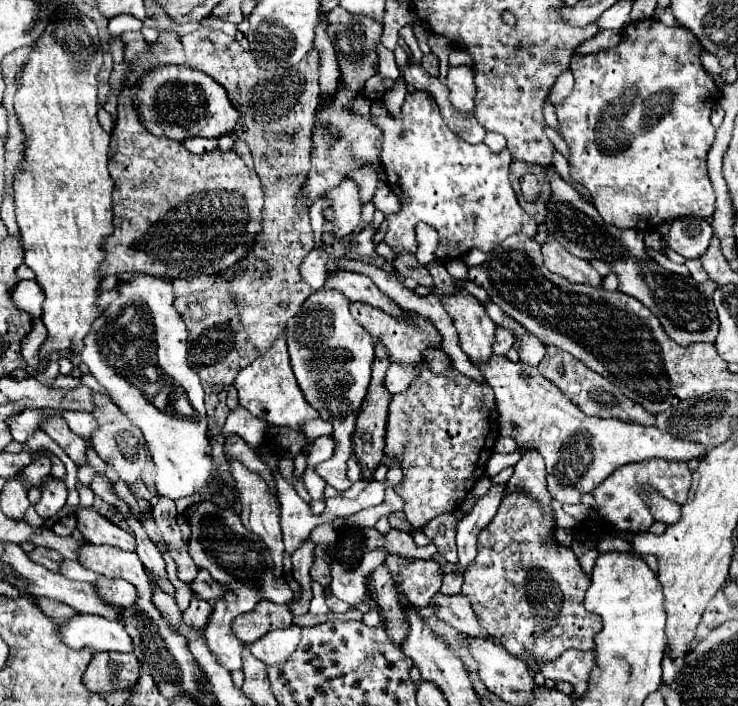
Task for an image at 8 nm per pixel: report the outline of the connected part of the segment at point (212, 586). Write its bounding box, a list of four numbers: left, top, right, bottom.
[188,570,222,600]

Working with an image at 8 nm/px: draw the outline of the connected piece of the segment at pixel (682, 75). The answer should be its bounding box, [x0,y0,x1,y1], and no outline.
[556,18,720,230]

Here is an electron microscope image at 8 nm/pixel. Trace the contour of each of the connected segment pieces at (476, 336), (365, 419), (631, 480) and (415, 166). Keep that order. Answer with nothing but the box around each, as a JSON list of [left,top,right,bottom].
[[442,292,496,366],[354,342,392,480],[586,458,692,532],[374,92,536,262]]

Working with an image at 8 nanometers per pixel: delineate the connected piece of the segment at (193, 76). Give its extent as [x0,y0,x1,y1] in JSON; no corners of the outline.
[134,66,240,140]

